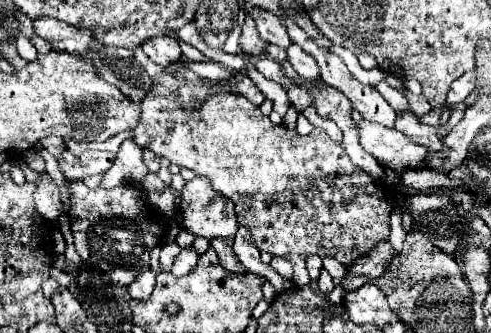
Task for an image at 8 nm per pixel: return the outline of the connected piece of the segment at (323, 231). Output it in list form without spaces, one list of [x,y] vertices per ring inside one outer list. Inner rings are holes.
[[[141,47],[135,51],[135,59],[153,81],[153,87],[141,105],[139,125],[135,127],[135,143],[179,167],[207,177],[215,191],[235,203],[237,221],[253,233],[257,249],[285,257],[293,265],[293,281],[297,287],[305,285],[305,259],[309,255],[333,257],[347,266],[356,260],[356,251],[361,255],[367,254],[377,243],[387,241],[389,215],[393,209],[393,195],[389,187],[373,183],[373,179],[353,165],[343,147],[333,143],[325,131],[315,129],[311,135],[301,137],[283,125],[273,125],[259,107],[249,103],[245,97],[231,93],[207,97],[207,103],[203,103],[199,111],[179,109],[177,89],[187,81],[195,83],[195,73],[185,67],[175,73],[165,73],[167,67],[155,65]]]

